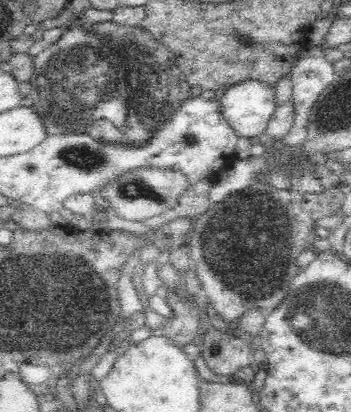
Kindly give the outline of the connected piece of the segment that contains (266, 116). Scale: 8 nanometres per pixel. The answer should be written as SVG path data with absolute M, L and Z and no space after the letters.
M247 80L231 86L220 100L223 119L239 137L263 136L273 115L275 89Z

